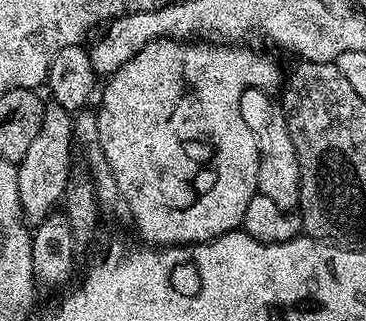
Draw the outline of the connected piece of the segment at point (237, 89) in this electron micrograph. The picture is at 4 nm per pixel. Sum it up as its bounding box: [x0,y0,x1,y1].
[96,39,284,246]

